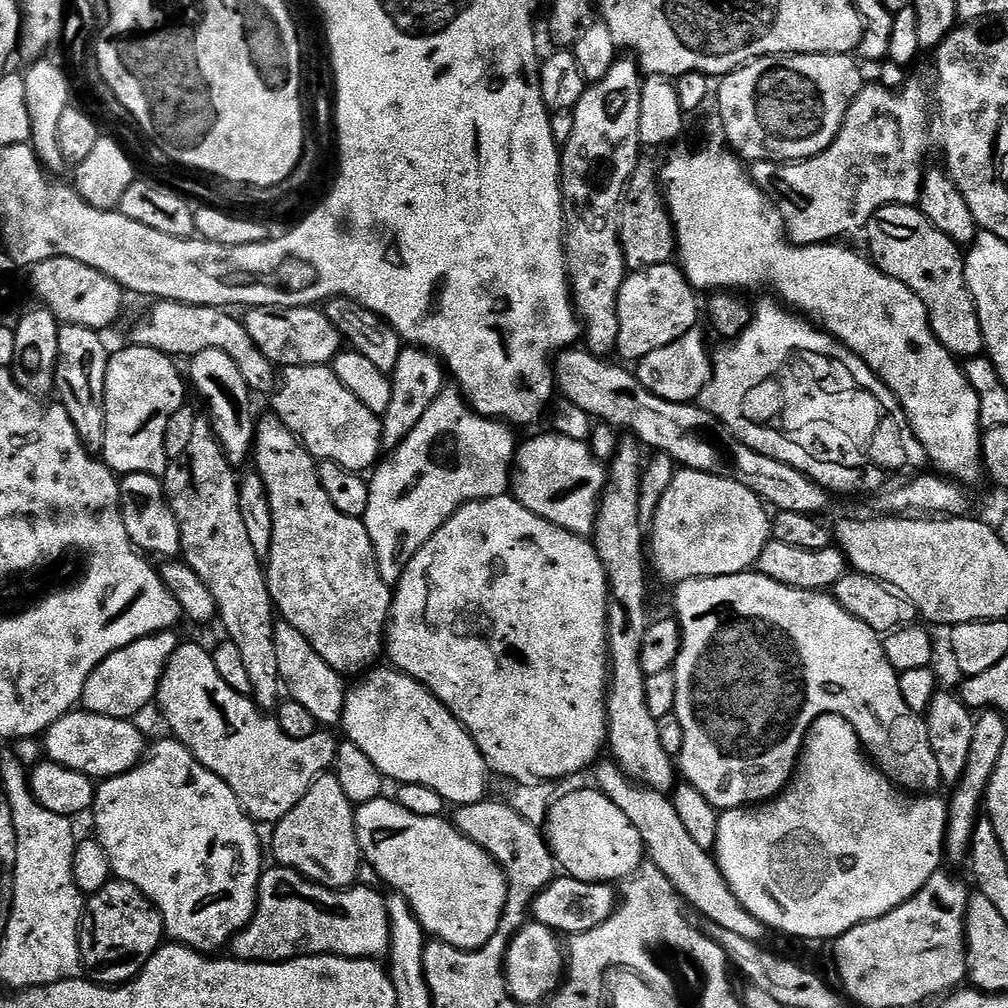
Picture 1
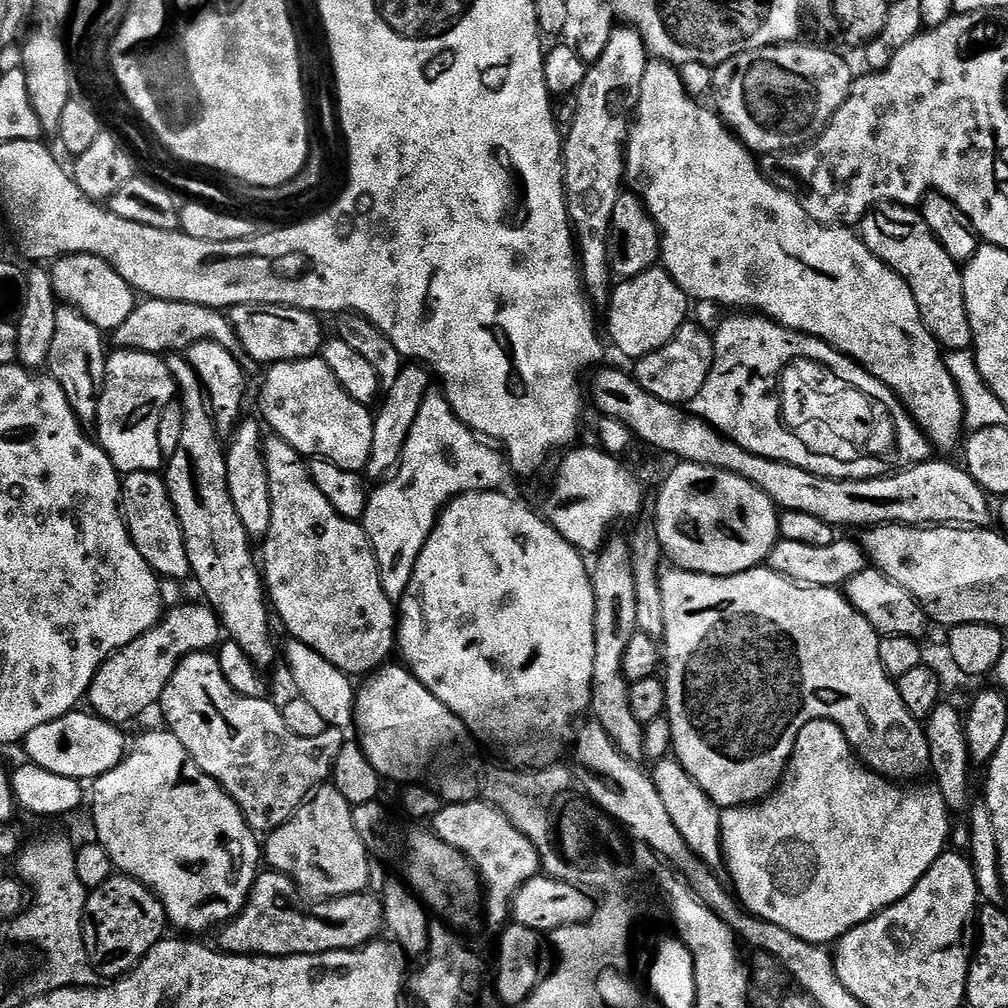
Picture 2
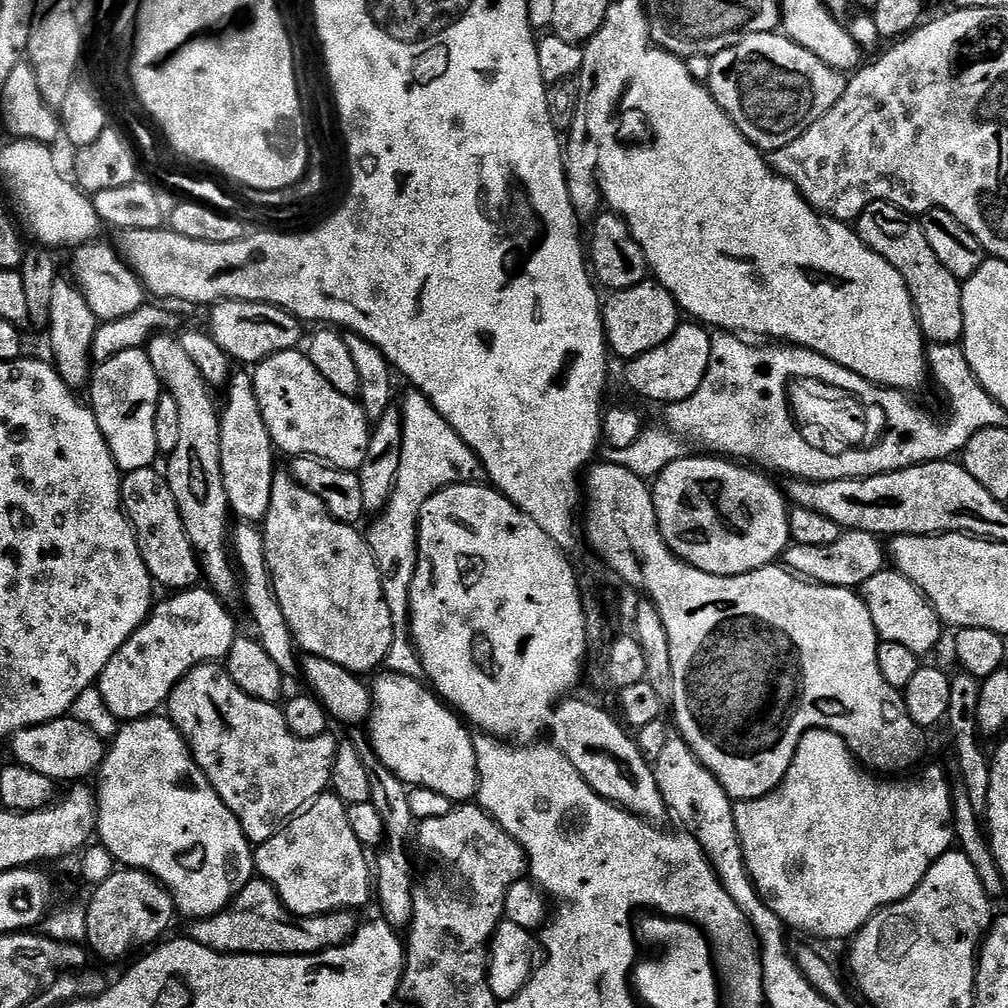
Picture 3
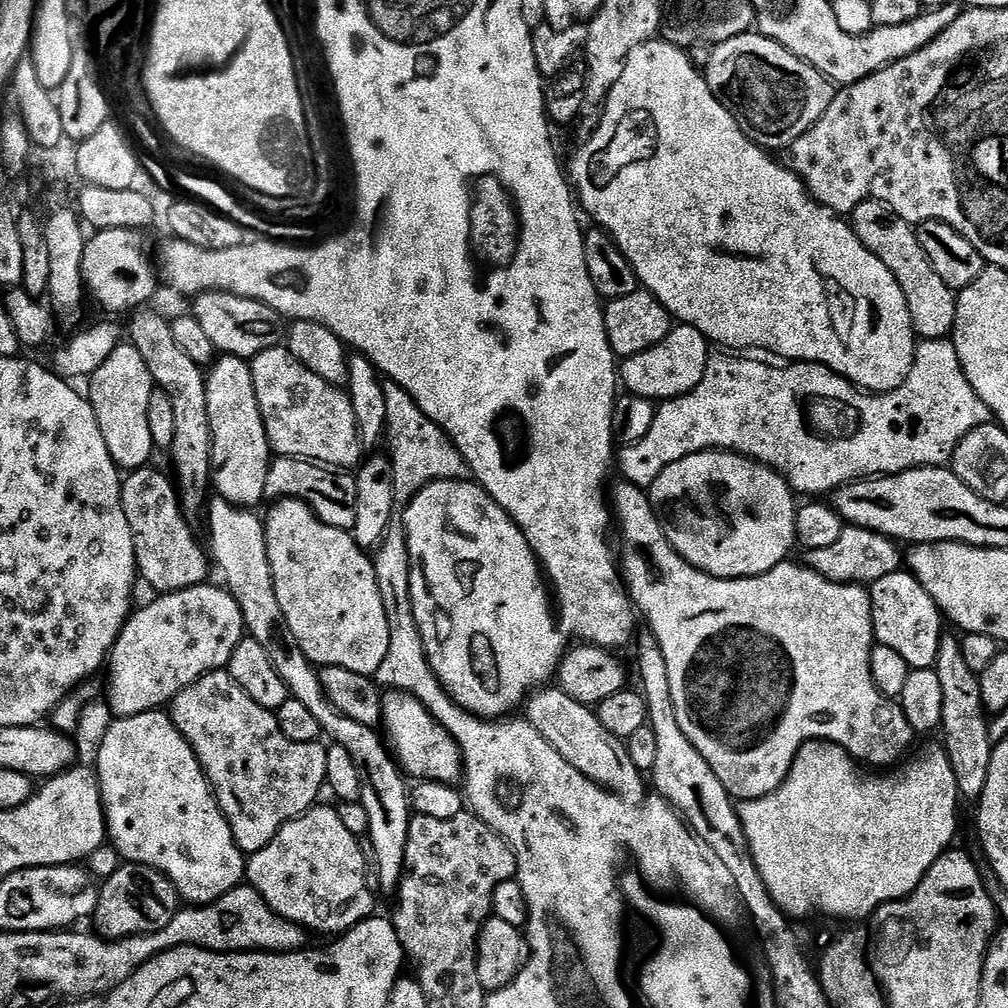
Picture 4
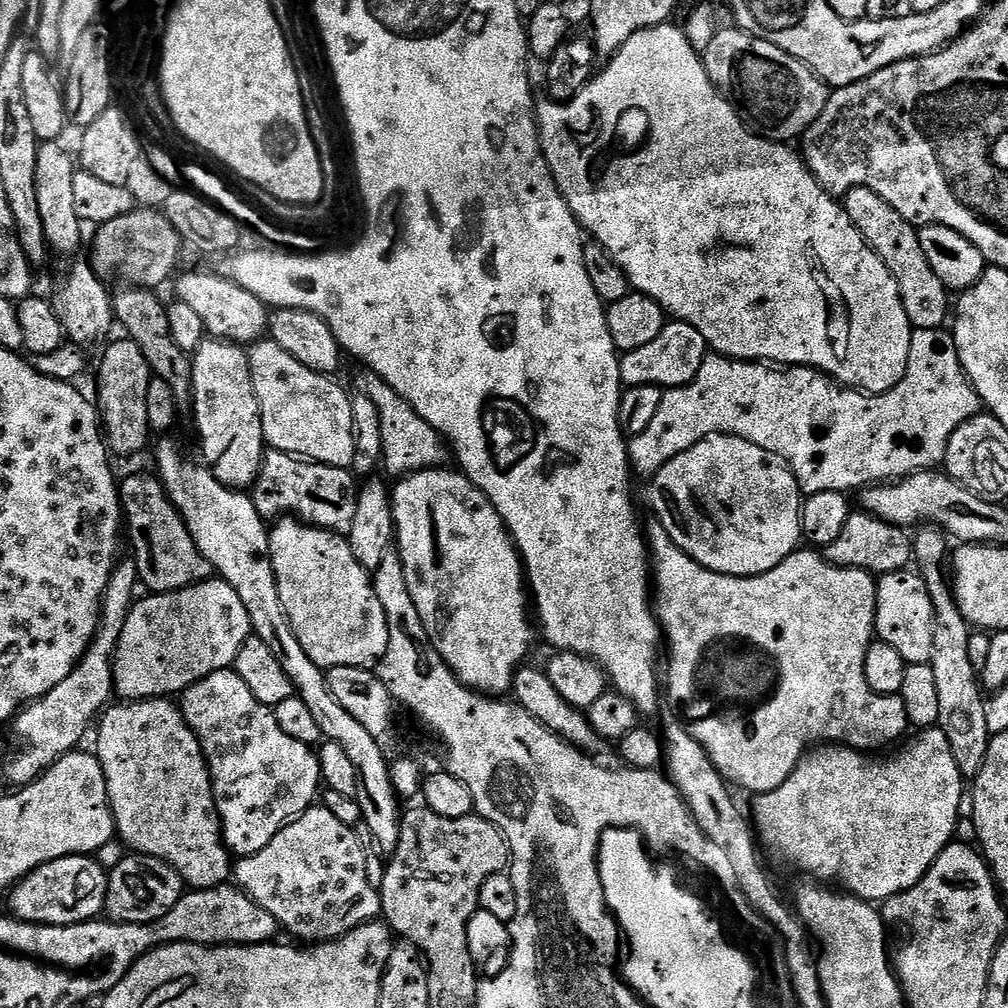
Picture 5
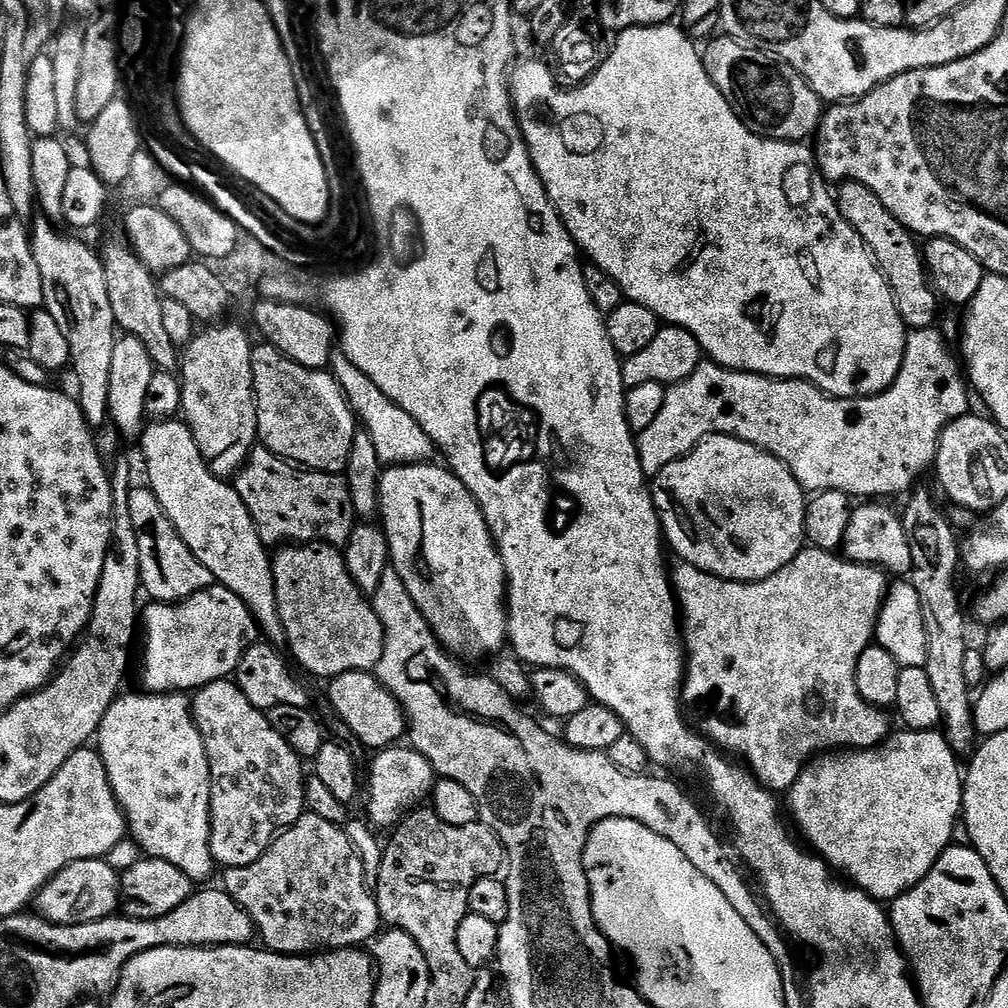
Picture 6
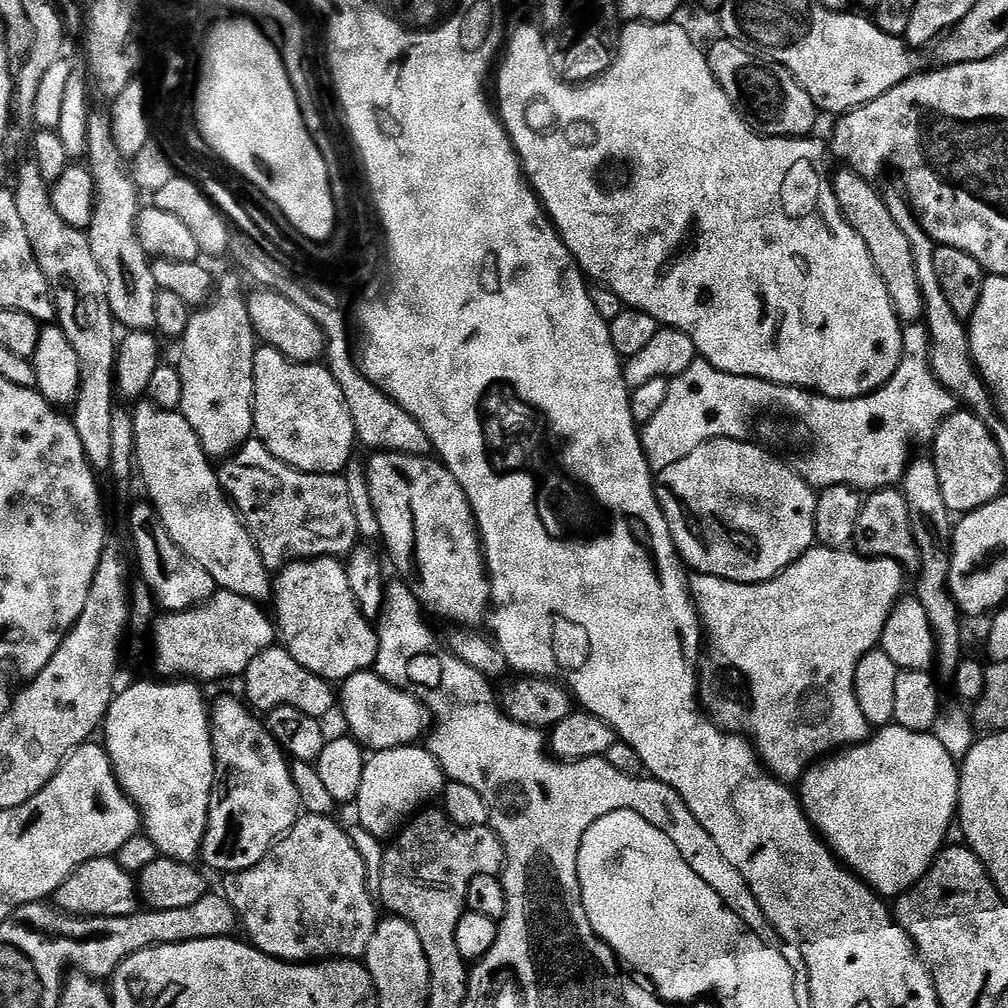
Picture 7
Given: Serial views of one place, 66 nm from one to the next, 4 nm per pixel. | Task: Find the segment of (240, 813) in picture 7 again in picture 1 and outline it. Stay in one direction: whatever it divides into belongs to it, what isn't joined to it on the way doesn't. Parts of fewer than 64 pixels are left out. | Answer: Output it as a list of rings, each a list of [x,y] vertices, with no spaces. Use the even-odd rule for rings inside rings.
[[[184,642],[174,650],[160,679],[156,700],[164,711],[165,722],[172,727],[171,735],[185,744],[206,770],[218,774],[218,778],[234,790],[244,812],[257,825],[274,826],[286,818],[286,814],[290,814],[290,810],[306,798],[306,790],[310,790],[316,779],[325,775],[336,763],[338,740],[328,733],[331,731],[317,730],[310,734],[310,738],[290,738],[290,734],[286,734],[276,721],[275,715],[258,707],[251,696],[243,696],[226,686],[226,681],[214,666],[211,651],[200,644]]]

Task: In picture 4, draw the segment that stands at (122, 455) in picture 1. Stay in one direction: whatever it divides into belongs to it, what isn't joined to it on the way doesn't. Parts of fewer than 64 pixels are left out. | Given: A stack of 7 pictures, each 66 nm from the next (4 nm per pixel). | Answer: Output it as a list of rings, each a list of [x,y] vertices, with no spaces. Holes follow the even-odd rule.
[[[121,342],[86,385],[86,399],[98,418],[102,438],[106,438],[106,450],[110,450],[110,458],[116,467],[121,470],[145,467],[151,461],[148,459],[154,455],[150,421],[146,419],[154,385],[142,354],[138,354],[130,342]]]

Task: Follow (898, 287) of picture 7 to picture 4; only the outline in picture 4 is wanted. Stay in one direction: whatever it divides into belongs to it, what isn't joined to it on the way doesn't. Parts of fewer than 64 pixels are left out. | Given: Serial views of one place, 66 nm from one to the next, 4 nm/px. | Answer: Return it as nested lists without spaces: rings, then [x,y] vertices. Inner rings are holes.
[[[863,200],[850,214],[850,223],[856,231],[856,237],[892,271],[898,286],[902,288],[912,319],[912,329],[917,337],[920,340],[943,340],[951,337],[952,328],[956,324],[957,293],[938,276],[934,266],[928,261],[919,244],[917,229],[879,200]]]

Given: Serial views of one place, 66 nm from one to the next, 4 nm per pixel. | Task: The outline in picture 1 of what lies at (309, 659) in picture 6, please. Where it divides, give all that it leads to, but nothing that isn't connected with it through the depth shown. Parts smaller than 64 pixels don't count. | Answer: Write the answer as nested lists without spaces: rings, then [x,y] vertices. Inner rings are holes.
[[[267,415],[256,420],[254,466],[260,473],[262,480],[266,482],[266,492],[270,498],[270,510],[274,518],[274,538],[270,542],[270,554],[266,557],[266,575],[268,577],[268,589],[272,595],[272,603],[275,611],[282,617],[283,623],[294,626],[294,630],[303,634],[306,642],[310,642],[310,646],[314,646],[314,650],[318,650],[318,654],[322,654],[322,658],[326,658],[326,662],[335,672],[340,673],[345,678],[359,677],[368,672],[370,666],[377,663],[375,660],[379,656],[385,655],[386,629],[392,615],[393,589],[386,582],[382,582],[382,574],[378,574],[378,562],[374,554],[374,546],[370,542],[370,534],[366,530],[363,519],[342,514],[342,510],[338,510],[338,506],[334,506],[334,502],[330,502],[330,494],[326,494],[326,490],[320,481],[320,470],[316,457],[311,456],[305,450],[302,441],[276,415]]]

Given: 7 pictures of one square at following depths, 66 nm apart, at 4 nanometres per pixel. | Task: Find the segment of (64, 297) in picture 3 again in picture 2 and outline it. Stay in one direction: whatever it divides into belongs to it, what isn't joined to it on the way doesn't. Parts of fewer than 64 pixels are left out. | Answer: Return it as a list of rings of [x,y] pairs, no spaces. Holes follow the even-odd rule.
[[[61,306],[56,317],[58,322],[54,326],[54,342],[50,342],[47,375],[52,376],[58,386],[62,386],[62,394],[66,394],[66,402],[70,402],[70,410],[74,410],[80,423],[85,426],[95,425],[100,391],[108,365],[108,356],[104,352],[105,333],[76,308]]]

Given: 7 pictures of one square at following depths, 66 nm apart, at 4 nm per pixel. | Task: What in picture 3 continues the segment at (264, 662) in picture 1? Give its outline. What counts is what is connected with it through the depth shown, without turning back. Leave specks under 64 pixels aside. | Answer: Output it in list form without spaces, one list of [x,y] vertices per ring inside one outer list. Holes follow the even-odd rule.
[[[156,334],[146,345],[146,351],[154,370],[158,374],[163,391],[178,402],[178,415],[180,416],[180,436],[178,446],[172,455],[167,457],[166,475],[170,490],[174,490],[174,502],[178,502],[178,514],[182,518],[182,526],[196,551],[202,569],[203,579],[207,587],[215,592],[221,600],[232,602],[242,592],[242,581],[230,551],[230,509],[226,498],[226,486],[222,482],[222,458],[220,457],[220,414],[218,400],[212,397],[213,389],[202,378],[202,370],[194,366],[190,354],[182,350],[182,342],[172,334]]]

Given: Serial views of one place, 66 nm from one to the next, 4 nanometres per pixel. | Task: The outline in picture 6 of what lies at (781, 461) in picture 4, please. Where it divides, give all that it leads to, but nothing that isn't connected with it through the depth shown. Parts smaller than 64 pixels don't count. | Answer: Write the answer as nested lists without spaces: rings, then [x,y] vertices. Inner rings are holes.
[[[933,326],[909,331],[908,345],[904,351],[904,361],[900,367],[898,378],[885,392],[879,392],[877,396],[861,396],[859,398],[829,396],[822,389],[815,388],[809,380],[778,380],[775,376],[759,376],[757,372],[733,372],[732,369],[724,368],[721,364],[702,362],[694,370],[694,374],[690,374],[690,378],[671,385],[667,389],[665,401],[662,402],[662,410],[658,411],[657,418],[654,419],[654,422],[651,422],[650,426],[647,426],[644,432],[639,433],[636,441],[636,449],[640,455],[640,465],[642,466],[645,477],[651,478],[658,475],[662,469],[670,466],[670,462],[682,459],[687,452],[692,451],[693,448],[697,448],[700,442],[706,439],[707,436],[733,436],[739,440],[750,442],[759,448],[765,448],[771,456],[777,456],[779,460],[783,460],[789,470],[794,474],[796,481],[802,485],[805,493],[808,494],[818,492],[845,492],[850,498],[857,498],[856,496],[864,496],[860,498],[888,498],[884,496],[896,496],[899,492],[904,491],[904,493],[907,493],[917,483],[915,480],[927,468],[929,471],[935,465],[936,455],[938,454],[938,442],[940,441],[940,435],[945,426],[951,420],[957,420],[958,418],[967,416],[970,412],[970,408],[968,408],[968,392],[970,393],[970,388],[966,383],[965,373],[962,371],[958,360],[958,365],[956,365],[956,360],[952,357],[952,352],[948,349],[948,344],[944,341],[944,336],[938,329],[939,327]]]

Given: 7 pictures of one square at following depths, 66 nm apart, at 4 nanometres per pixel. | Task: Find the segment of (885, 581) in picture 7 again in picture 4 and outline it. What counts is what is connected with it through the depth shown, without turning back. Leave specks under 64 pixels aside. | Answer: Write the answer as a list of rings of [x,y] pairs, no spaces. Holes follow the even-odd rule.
[[[620,482],[616,489],[610,492],[610,511],[614,517],[615,527],[620,528],[620,540],[624,545],[618,548],[618,564],[622,569],[622,580],[626,591],[637,613],[644,615],[647,629],[651,631],[658,646],[662,646],[662,655],[666,658],[666,674],[670,678],[670,698],[674,702],[674,714],[678,716],[678,726],[682,726],[682,734],[694,742],[698,754],[710,762],[710,770],[718,774],[722,786],[737,801],[757,800],[770,794],[788,777],[790,766],[798,754],[800,747],[808,740],[829,740],[831,744],[841,744],[857,762],[869,760],[878,767],[887,769],[912,744],[914,733],[910,722],[906,722],[906,714],[899,703],[884,696],[874,686],[874,678],[870,674],[870,654],[874,647],[872,635],[872,597],[863,587],[855,584],[836,584],[832,580],[820,576],[813,568],[803,563],[785,562],[774,566],[761,576],[744,576],[740,580],[723,580],[702,572],[689,564],[680,556],[664,533],[659,515],[645,489],[627,482]]]

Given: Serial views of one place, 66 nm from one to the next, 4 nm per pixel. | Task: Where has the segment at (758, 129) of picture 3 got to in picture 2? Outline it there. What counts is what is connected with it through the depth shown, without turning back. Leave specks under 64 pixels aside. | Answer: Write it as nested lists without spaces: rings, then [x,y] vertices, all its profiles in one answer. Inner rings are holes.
[[[804,43],[774,44],[771,48],[743,52],[715,65],[710,91],[711,98],[716,99],[715,111],[736,139],[753,154],[790,152],[811,144],[827,128],[850,94],[854,79],[851,66],[836,52]]]

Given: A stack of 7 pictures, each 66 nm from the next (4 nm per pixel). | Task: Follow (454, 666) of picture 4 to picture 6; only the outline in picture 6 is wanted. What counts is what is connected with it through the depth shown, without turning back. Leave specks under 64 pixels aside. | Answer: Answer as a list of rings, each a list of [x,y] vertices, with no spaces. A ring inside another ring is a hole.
[[[436,462],[388,466],[380,473],[378,516],[384,519],[382,527],[388,539],[391,567],[395,568],[398,578],[406,582],[414,606],[418,606],[441,645],[453,657],[465,661],[499,653],[508,639],[504,567],[484,510],[478,506],[468,487],[451,470],[444,466],[439,468]]]

